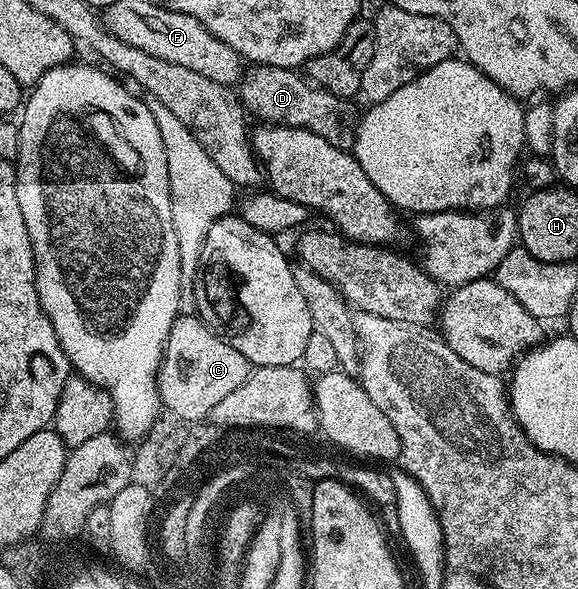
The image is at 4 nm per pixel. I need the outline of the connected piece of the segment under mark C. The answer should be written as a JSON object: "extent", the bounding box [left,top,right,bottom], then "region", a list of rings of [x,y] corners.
{"extent":[157,315,253,423],"region":[[[197,315],[194,317],[176,317],[173,327],[167,336],[167,342],[163,348],[163,361],[159,364],[159,374],[157,375],[157,387],[159,388],[159,403],[165,410],[168,409],[175,417],[180,417],[180,422],[194,423],[202,422],[204,418],[210,414],[213,407],[217,407],[217,403],[221,403],[221,399],[225,399],[225,395],[230,395],[233,391],[237,391],[237,387],[241,387],[241,383],[245,383],[245,379],[251,374],[253,366],[250,361],[245,359],[245,355],[241,355],[241,351],[236,351],[235,348],[229,347],[229,343],[225,343],[225,339],[221,339],[214,333]]]}

